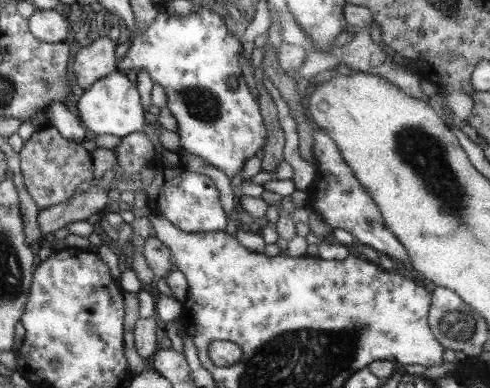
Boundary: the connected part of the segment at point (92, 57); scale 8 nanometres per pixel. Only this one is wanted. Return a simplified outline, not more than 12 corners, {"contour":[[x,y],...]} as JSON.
{"contour":[[102,36],[73,58],[73,76],[85,90],[116,71],[117,44]]}

